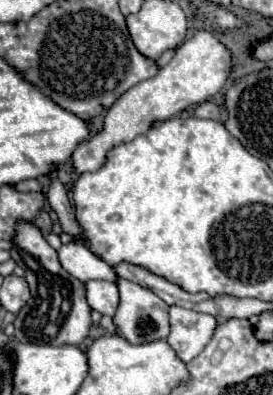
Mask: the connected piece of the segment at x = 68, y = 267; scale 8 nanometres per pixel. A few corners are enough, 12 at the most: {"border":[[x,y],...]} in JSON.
{"border":[[81,243],[57,253],[63,269],[83,283],[117,279],[113,269]]}

